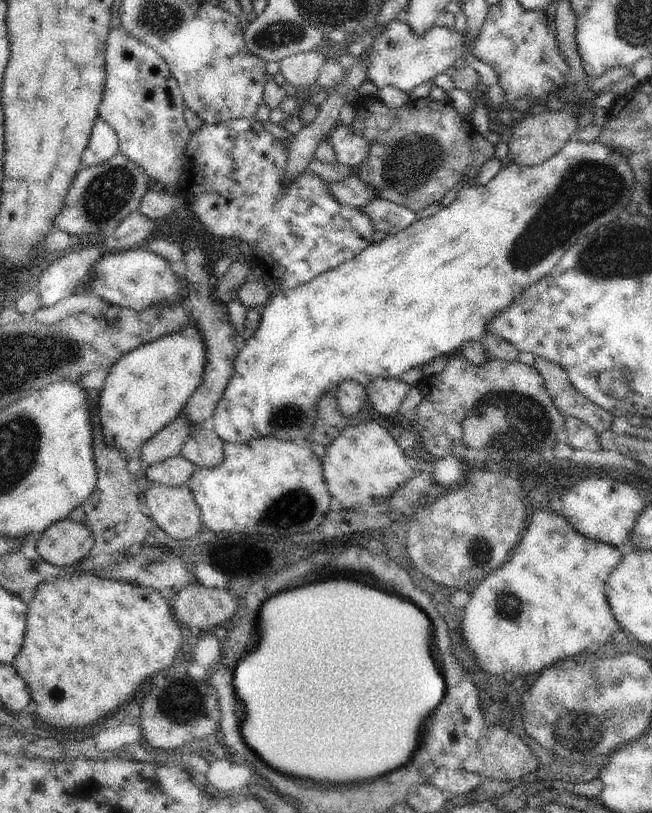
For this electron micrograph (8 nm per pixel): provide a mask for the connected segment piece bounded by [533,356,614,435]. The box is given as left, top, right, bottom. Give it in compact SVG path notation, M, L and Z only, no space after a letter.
M535 356L533 366L544 377L548 396L564 419L579 418L591 426L597 435L611 429L614 414L582 396L572 386L566 369L561 364L548 360L546 357Z

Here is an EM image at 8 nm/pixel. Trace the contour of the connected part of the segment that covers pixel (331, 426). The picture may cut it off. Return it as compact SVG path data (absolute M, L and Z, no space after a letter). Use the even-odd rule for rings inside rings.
M330 390L320 398L315 413L316 422L307 438L309 442L322 444L325 447L347 426L356 426L362 421L369 423L378 418L371 405L364 405L354 416L344 416L336 402L334 392Z

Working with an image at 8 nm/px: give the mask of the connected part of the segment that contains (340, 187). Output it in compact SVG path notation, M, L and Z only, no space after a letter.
M356 175L346 177L344 180L334 181L327 184L330 196L340 202L353 207L366 206L372 199L378 199L377 191L366 185Z

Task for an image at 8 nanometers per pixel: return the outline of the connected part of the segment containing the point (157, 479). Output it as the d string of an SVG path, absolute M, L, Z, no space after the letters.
M178 453L176 456L150 465L142 473L144 478L153 484L160 483L171 487L183 487L184 485L188 486L192 473L197 470L198 467L195 464Z

